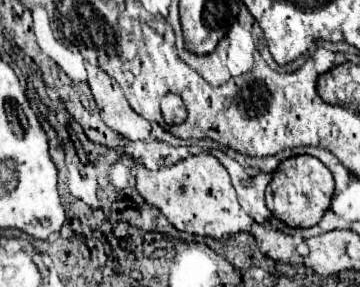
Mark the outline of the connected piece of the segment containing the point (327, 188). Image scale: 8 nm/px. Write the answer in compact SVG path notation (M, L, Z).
M298 155L280 163L270 185L266 187L266 205L272 215L284 221L288 227L314 227L330 209L334 195L332 173L316 157Z

